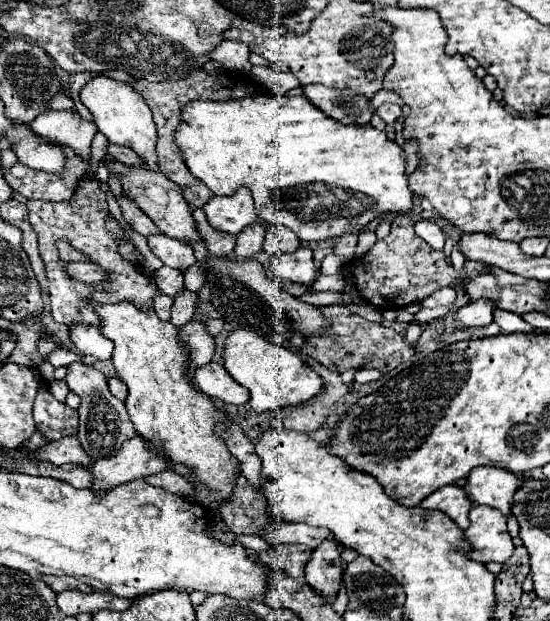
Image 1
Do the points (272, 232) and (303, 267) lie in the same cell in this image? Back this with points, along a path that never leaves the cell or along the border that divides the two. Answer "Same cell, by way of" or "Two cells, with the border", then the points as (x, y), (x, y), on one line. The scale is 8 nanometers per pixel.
Two cells, with the border (273, 257), (294, 253), (300, 246), (303, 245)

